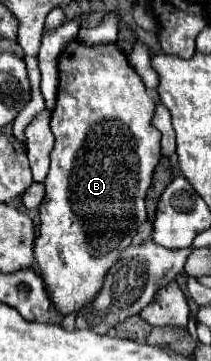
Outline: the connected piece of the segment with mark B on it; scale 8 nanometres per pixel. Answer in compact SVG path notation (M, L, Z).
M72 40L58 58L58 70L58 102L50 120L56 144L50 172L44 180L46 196L40 206L42 224L34 256L52 304L62 314L70 314L96 296L106 272L114 266L120 252L130 246L138 226L146 220L146 192L160 162L160 130L152 124L156 102L118 44L86 46L80 40Z

